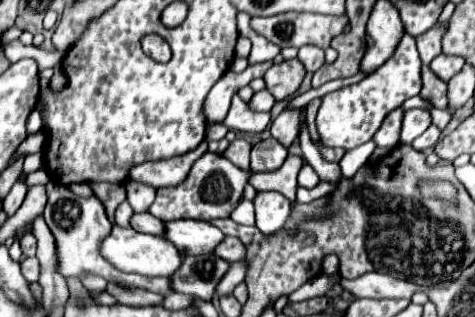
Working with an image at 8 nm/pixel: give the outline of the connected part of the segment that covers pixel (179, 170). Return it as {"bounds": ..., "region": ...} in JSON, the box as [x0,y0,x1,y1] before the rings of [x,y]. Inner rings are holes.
{"bounds":[130,142,208,188],"region":[[[202,142],[194,150],[168,158],[168,160],[158,160],[158,162],[142,162],[130,170],[130,178],[150,184],[154,188],[162,186],[178,186],[186,174],[190,172],[190,166],[208,150],[208,144]]]}

